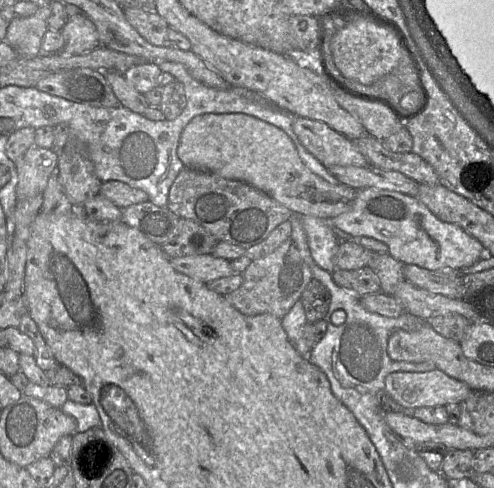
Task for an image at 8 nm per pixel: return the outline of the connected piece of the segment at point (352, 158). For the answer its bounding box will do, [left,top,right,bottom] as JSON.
[292,117,369,167]

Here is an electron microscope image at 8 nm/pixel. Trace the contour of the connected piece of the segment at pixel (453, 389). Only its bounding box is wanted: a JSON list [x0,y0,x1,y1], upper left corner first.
[385,369,473,410]

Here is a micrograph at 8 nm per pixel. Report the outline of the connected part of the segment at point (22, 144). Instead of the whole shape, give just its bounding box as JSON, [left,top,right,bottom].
[6,127,58,199]

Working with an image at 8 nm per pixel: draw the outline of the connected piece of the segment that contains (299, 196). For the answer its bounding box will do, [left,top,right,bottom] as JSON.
[177,113,356,219]

